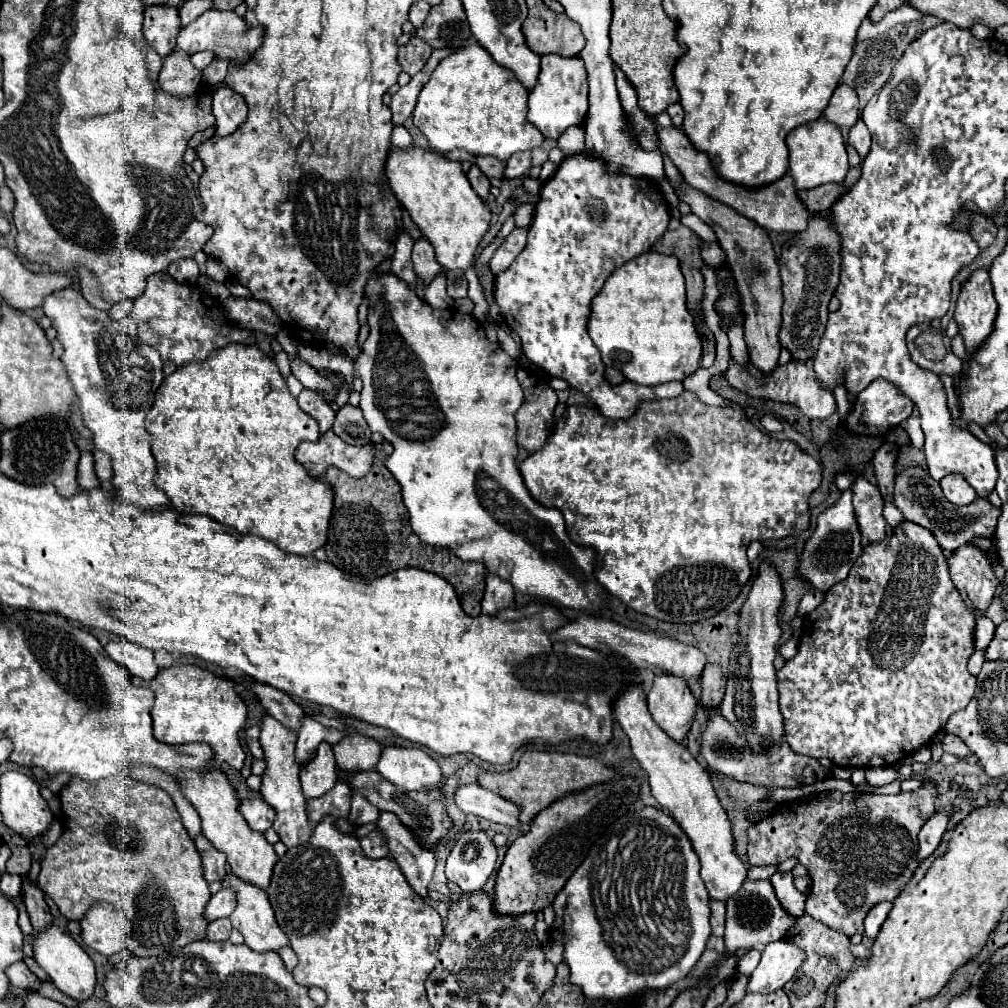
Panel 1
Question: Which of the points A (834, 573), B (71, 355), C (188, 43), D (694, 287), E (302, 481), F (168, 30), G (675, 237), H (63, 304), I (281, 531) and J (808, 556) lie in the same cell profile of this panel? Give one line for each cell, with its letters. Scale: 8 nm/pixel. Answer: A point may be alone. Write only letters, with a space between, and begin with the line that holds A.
A J
B H
C
D G
E I
F

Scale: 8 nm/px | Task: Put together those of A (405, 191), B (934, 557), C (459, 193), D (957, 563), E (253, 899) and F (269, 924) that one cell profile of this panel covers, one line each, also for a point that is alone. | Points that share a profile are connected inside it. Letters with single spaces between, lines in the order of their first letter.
A C
B
D
E F

